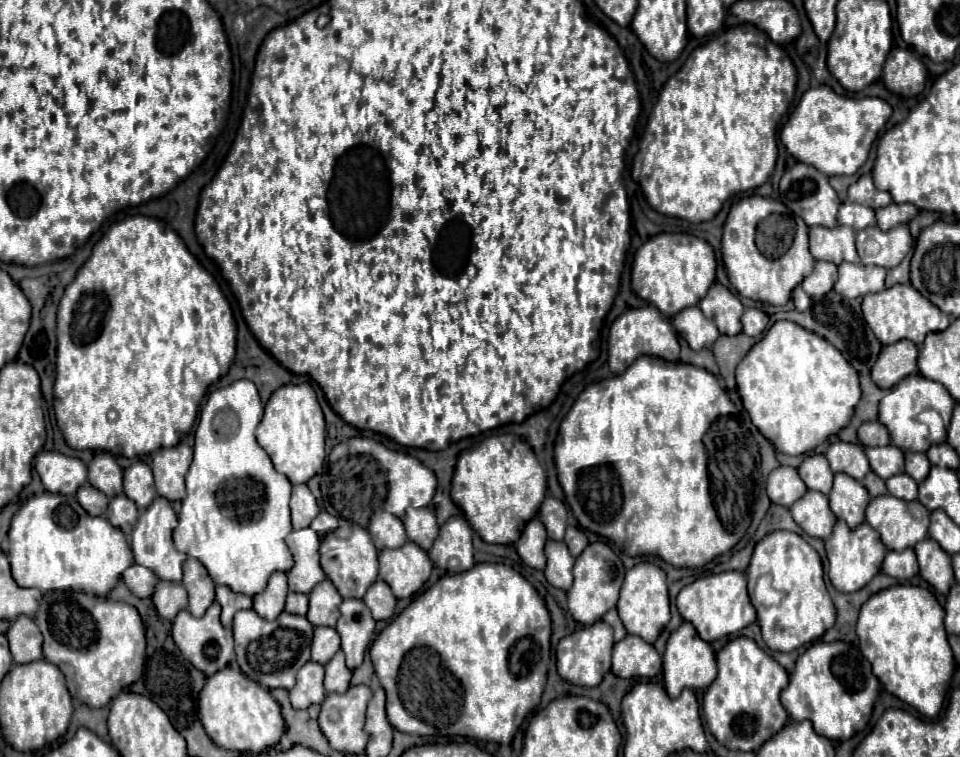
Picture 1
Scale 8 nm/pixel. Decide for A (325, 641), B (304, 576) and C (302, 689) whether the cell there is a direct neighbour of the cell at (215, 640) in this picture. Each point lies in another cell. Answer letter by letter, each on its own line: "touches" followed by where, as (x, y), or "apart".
A: apart
B: apart
C: apart

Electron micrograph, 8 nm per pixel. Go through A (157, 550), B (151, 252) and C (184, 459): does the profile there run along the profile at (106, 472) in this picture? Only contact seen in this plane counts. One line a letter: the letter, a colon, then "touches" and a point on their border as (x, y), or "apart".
A: apart
B: touches (106, 451)
C: apart

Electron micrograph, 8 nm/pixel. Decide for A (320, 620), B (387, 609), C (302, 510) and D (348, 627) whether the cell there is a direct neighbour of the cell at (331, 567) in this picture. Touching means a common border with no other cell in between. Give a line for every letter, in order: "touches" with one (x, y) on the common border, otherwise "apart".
A: touches (335, 587)
B: touches (368, 588)
C: apart
D: touches (354, 598)

